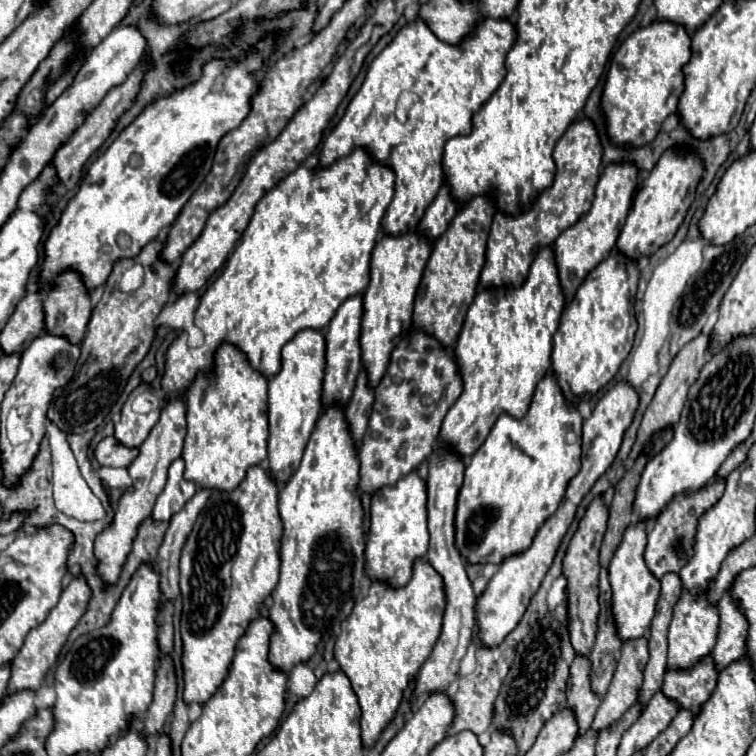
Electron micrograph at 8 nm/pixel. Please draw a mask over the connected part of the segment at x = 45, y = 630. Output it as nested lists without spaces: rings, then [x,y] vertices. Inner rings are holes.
[[[77,573],[77,575],[69,581],[69,585],[63,589],[57,605],[51,609],[51,613],[47,615],[47,619],[45,619],[39,627],[35,627],[35,629],[29,631],[29,635],[27,635],[21,651],[19,651],[19,653],[15,655],[15,659],[13,659],[11,679],[9,679],[9,689],[7,689],[7,693],[9,693],[9,691],[19,691],[19,689],[33,689],[33,691],[39,689],[39,685],[41,685],[47,669],[55,663],[55,659],[57,659],[61,647],[65,645],[71,629],[79,623],[79,619],[81,619],[83,613],[87,611],[87,605],[89,605],[91,595],[93,595],[93,591],[91,591],[85,575],[83,575],[83,573]]]

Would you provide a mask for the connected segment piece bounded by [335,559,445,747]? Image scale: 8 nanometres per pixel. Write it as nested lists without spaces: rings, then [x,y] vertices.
[[[415,559],[413,577],[403,587],[393,587],[387,581],[373,581],[369,587],[367,597],[361,603],[355,603],[351,615],[341,623],[341,633],[335,643],[335,659],[339,667],[345,671],[353,689],[359,697],[361,705],[361,731],[363,731],[363,745],[373,747],[385,725],[393,719],[399,701],[403,697],[403,689],[409,685],[409,679],[415,677],[419,667],[427,661],[433,651],[435,641],[441,633],[441,621],[445,613],[445,587],[441,575],[433,569],[431,563],[423,559]]]

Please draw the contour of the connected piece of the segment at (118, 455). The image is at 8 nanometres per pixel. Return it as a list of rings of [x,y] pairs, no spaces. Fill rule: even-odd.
[[[105,437],[95,449],[95,459],[101,467],[129,467],[137,455],[137,447],[125,447],[115,437]]]

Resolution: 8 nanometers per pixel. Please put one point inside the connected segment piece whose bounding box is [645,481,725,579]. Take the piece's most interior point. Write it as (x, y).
(670, 544)

